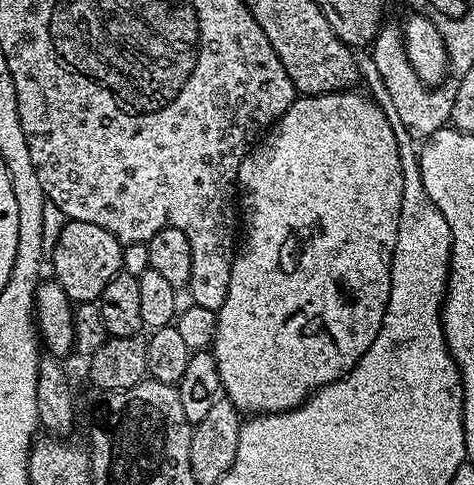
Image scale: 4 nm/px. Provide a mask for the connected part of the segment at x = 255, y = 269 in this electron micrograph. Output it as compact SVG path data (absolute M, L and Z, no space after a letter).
M355 90L331 91L328 95L298 97L288 107L288 112L272 124L270 130L249 150L238 169L238 207L242 212L242 242L232 257L230 283L226 301L214 315L214 330L210 336L210 350L216 362L223 394L237 412L275 413L300 406L319 387L335 383L351 371L360 358L370 349L374 337L384 320L390 293L392 254L398 237L398 221L402 205L404 174L400 160L401 144L396 144L397 128L393 120L384 116L376 103Z

